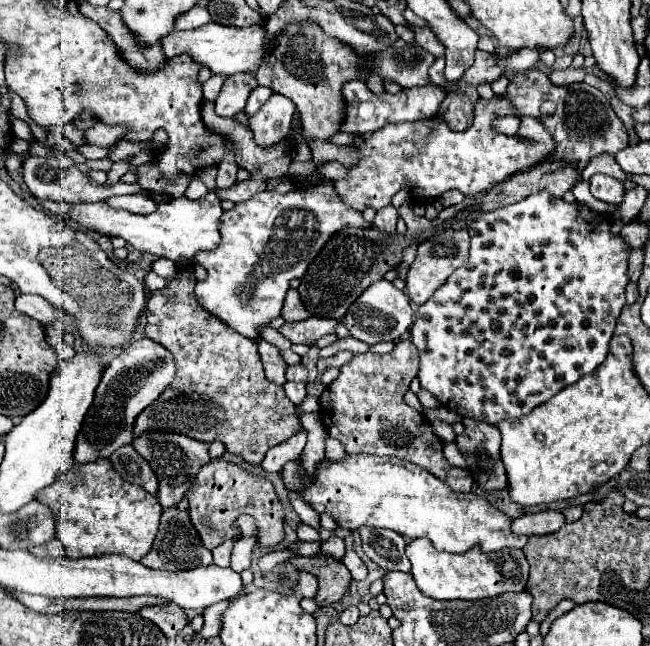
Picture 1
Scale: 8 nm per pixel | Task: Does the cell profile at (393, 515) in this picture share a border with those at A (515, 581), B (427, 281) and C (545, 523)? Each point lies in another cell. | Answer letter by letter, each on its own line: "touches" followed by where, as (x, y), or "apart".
A: touches (467, 550)
B: apart
C: touches (514, 533)

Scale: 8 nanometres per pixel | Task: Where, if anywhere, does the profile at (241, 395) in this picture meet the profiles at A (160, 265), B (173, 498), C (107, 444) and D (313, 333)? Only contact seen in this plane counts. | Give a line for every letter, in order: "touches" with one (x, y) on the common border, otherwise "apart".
A: touches (174, 277)
B: touches (176, 432)
C: touches (165, 388)
D: apart

